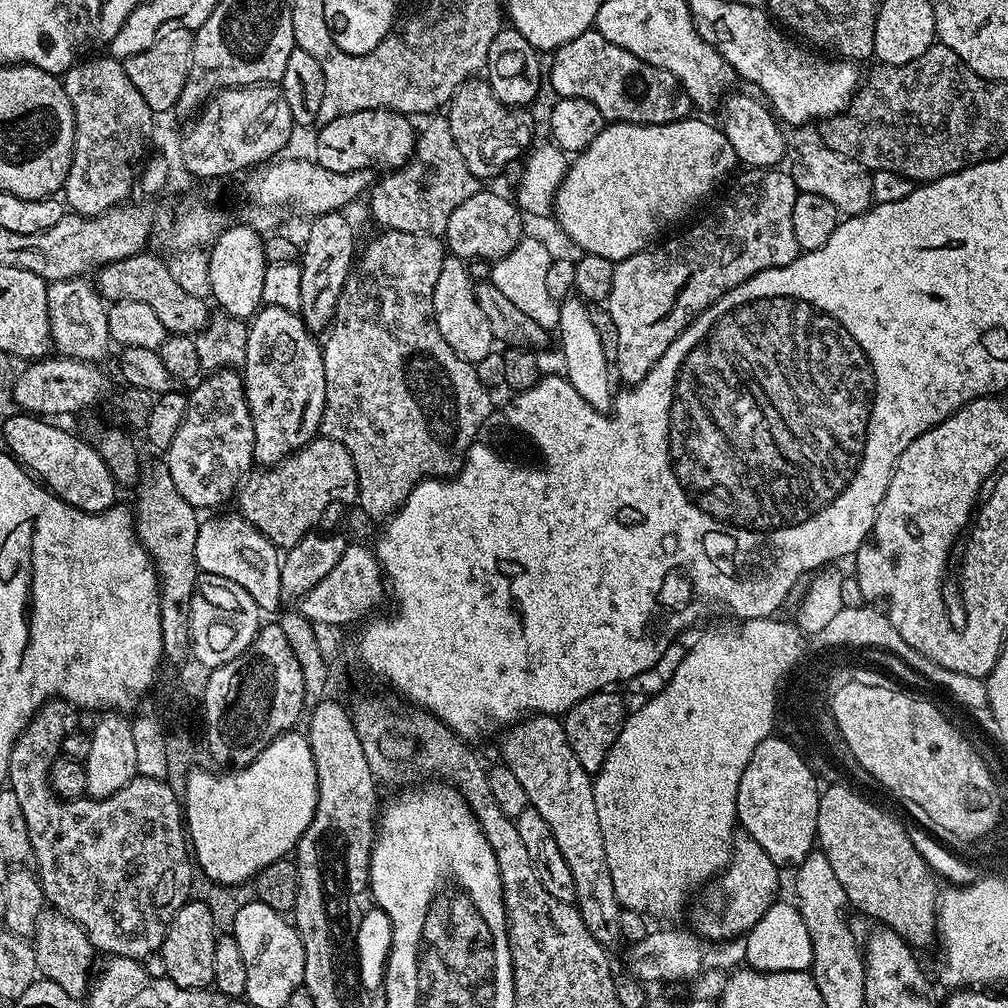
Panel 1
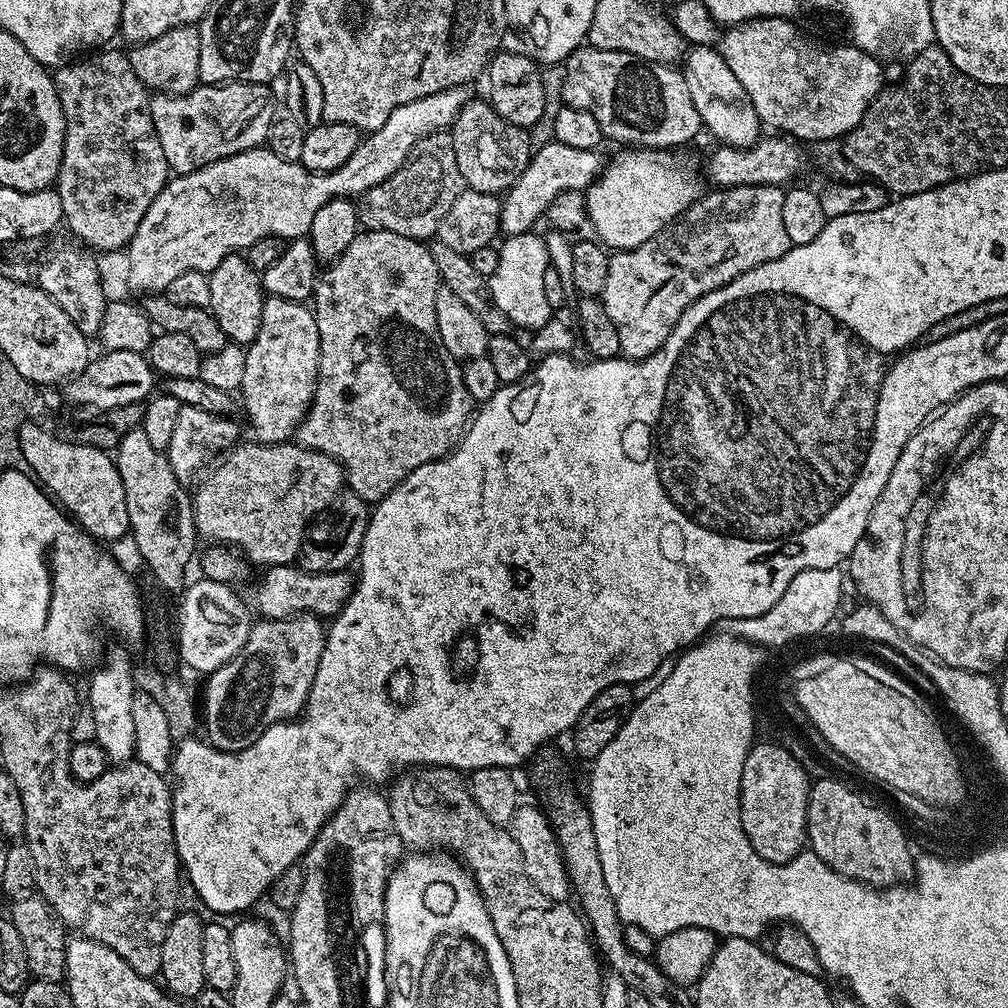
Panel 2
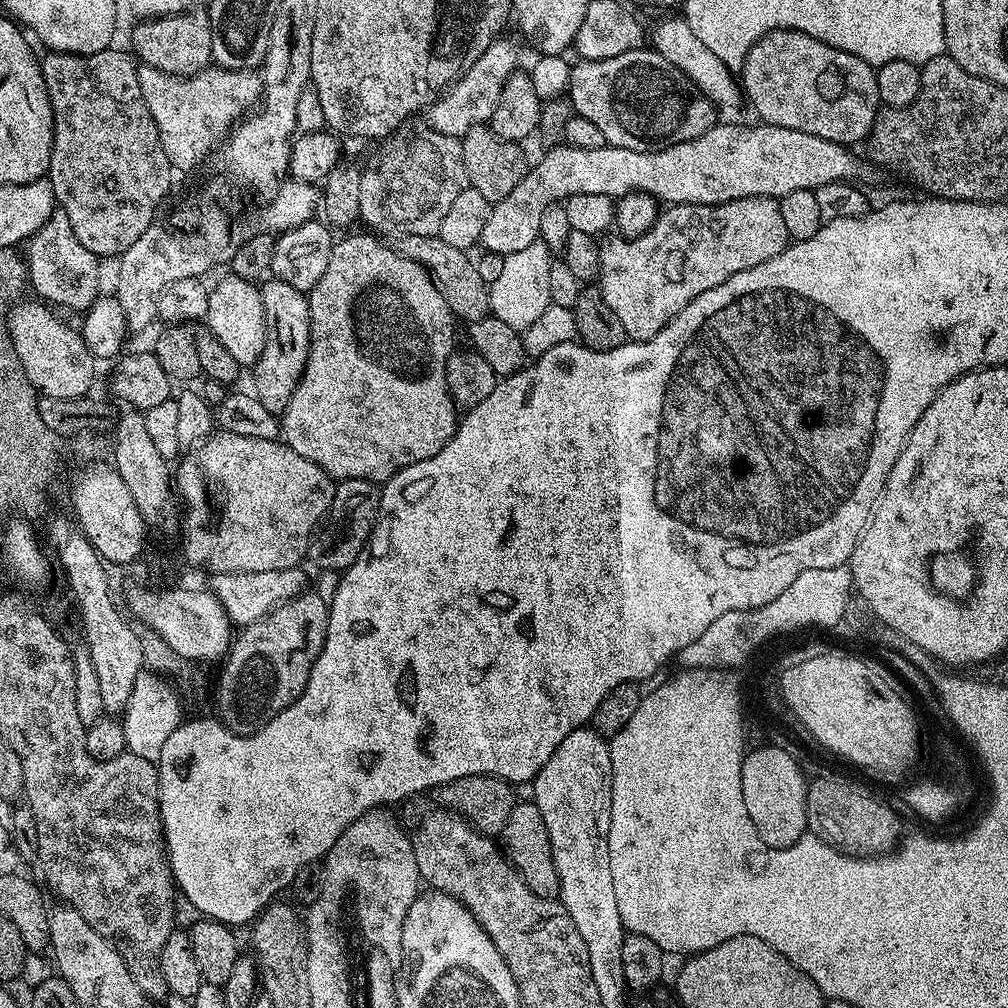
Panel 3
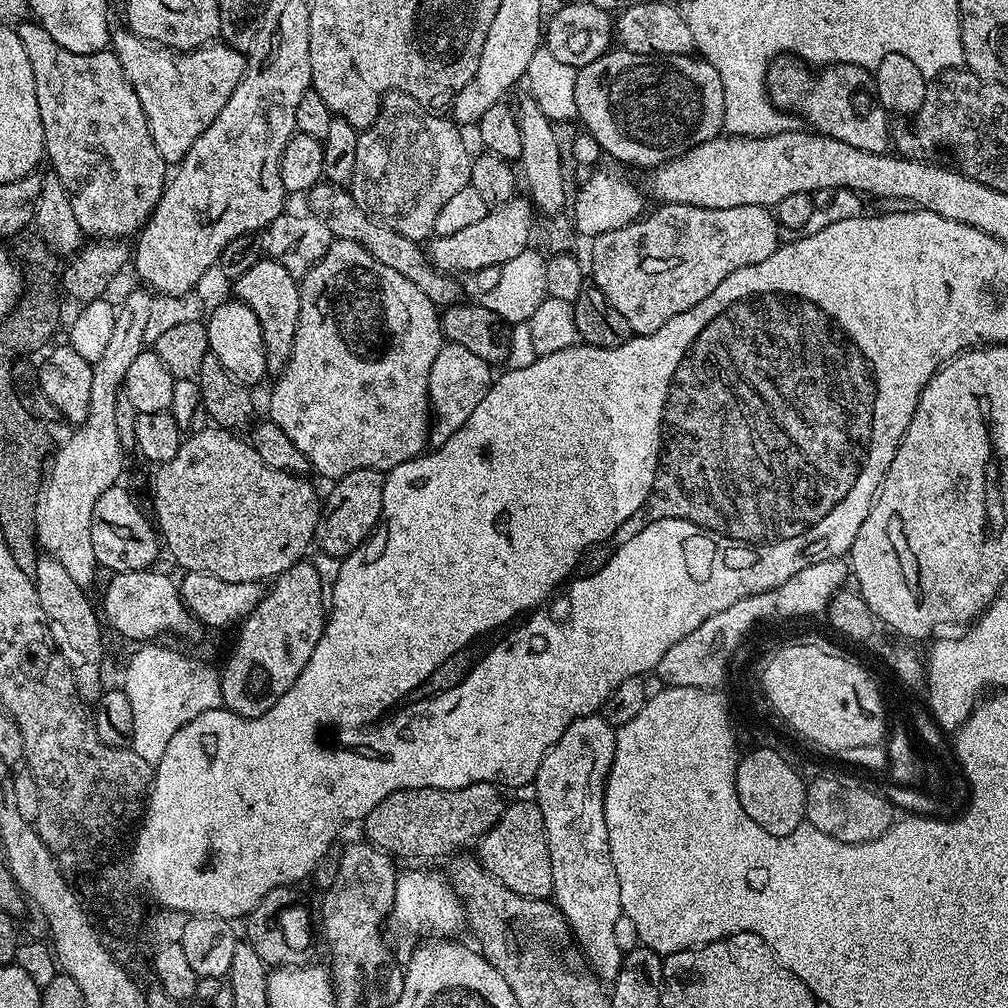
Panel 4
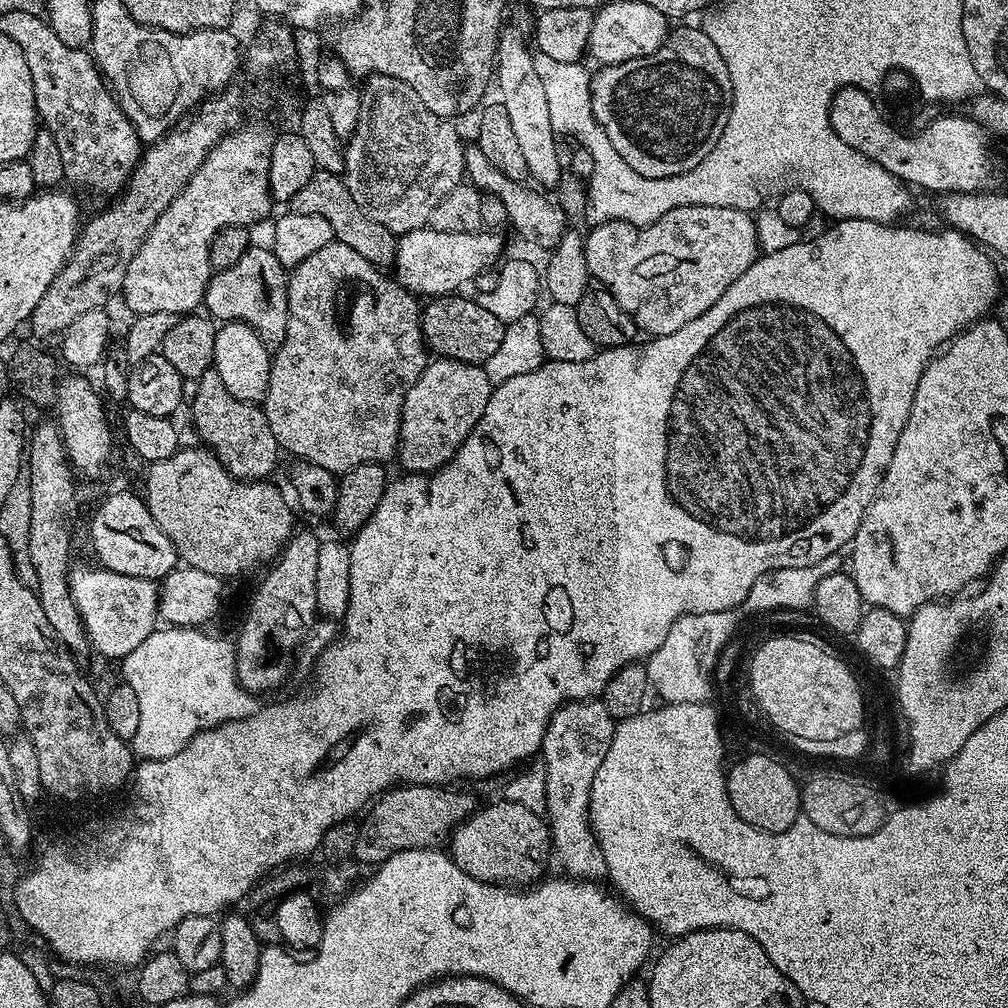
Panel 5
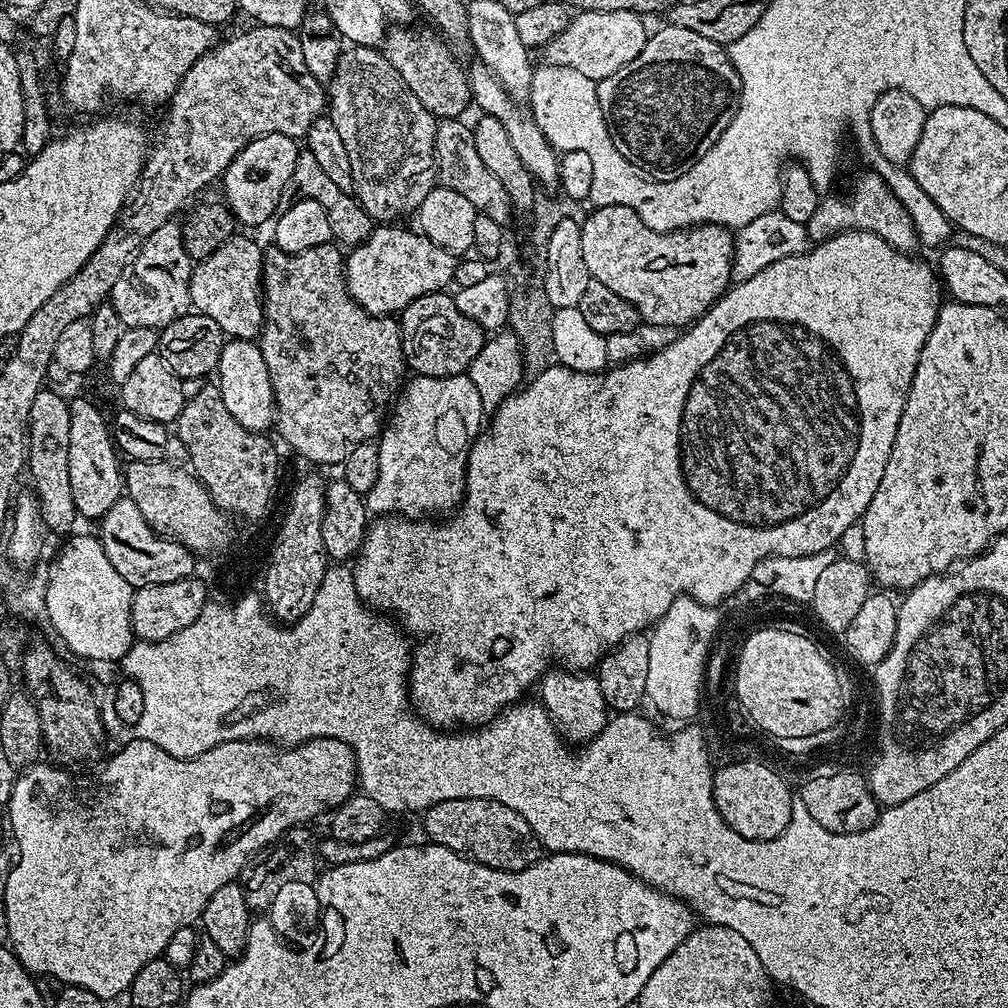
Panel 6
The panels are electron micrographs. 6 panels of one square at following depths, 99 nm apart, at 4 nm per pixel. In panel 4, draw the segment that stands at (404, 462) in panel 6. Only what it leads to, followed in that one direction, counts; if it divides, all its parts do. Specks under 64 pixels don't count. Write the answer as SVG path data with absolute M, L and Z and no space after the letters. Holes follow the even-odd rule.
M445 342L440 347L438 358L434 358L434 366L430 366L430 378L428 379L430 440L433 445L444 444L464 425L466 418L474 414L478 402L486 398L486 394L492 388L493 379L493 365L478 358L478 354L466 350L466 346Z

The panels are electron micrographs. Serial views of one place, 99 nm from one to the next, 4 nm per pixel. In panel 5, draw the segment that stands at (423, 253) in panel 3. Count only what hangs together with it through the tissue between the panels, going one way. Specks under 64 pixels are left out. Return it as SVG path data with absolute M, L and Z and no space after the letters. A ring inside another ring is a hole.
M317 170L310 182L306 182L306 186L302 186L298 194L294 194L290 208L298 214L318 214L318 218L326 218L326 222L330 222L333 237L350 246L350 250L358 250L358 254L362 254L362 258L372 264L391 265L396 259L397 237L390 230L386 230L386 226L374 222L374 218L370 218L360 209L358 202L354 202L347 184L335 172Z

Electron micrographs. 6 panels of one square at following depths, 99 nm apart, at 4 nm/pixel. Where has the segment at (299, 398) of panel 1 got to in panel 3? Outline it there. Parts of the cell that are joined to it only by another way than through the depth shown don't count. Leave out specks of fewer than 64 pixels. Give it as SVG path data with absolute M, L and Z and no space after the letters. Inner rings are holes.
M268 278L259 285L262 310L266 314L266 342L258 362L251 365L251 391L266 410L283 413L284 407L292 401L294 390L300 384L308 361L308 347L312 341L310 310L305 293L294 290L286 282Z

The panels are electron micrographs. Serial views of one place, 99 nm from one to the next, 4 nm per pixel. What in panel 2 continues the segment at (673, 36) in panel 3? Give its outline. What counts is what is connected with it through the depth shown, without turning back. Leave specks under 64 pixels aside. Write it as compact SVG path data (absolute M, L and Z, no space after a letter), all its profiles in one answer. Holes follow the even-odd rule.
M707 44L689 47L682 60L682 71L686 90L690 90L690 98L694 98L701 125L707 131L709 128L720 139L717 141L721 145L748 148L761 139L760 115L758 110L754 110L754 102L750 102L750 94L746 94L742 82L738 82L737 76L731 72L730 66L726 66L722 54L715 47Z

